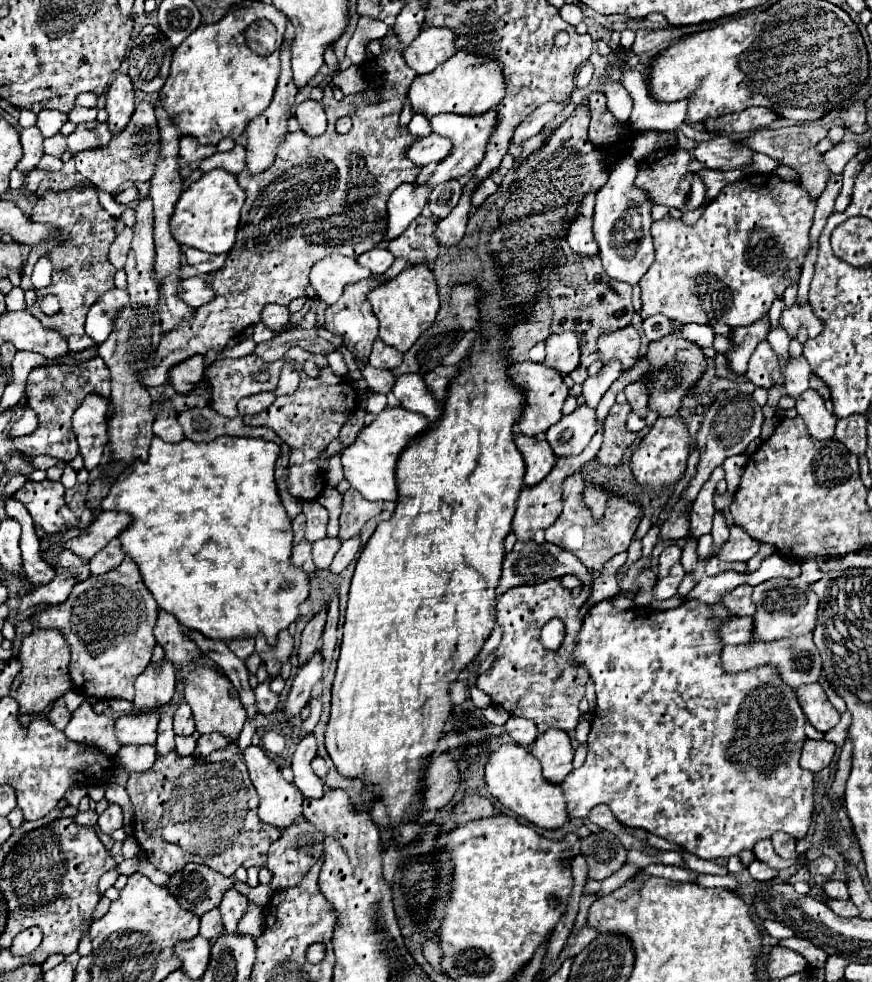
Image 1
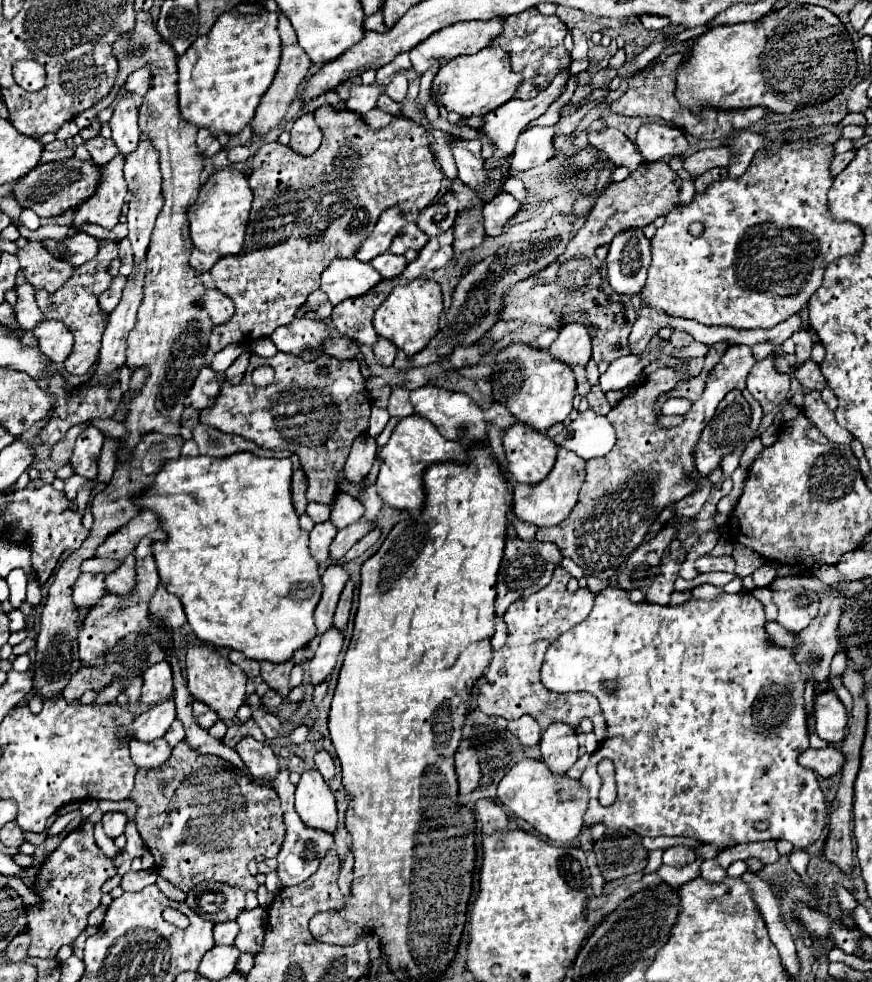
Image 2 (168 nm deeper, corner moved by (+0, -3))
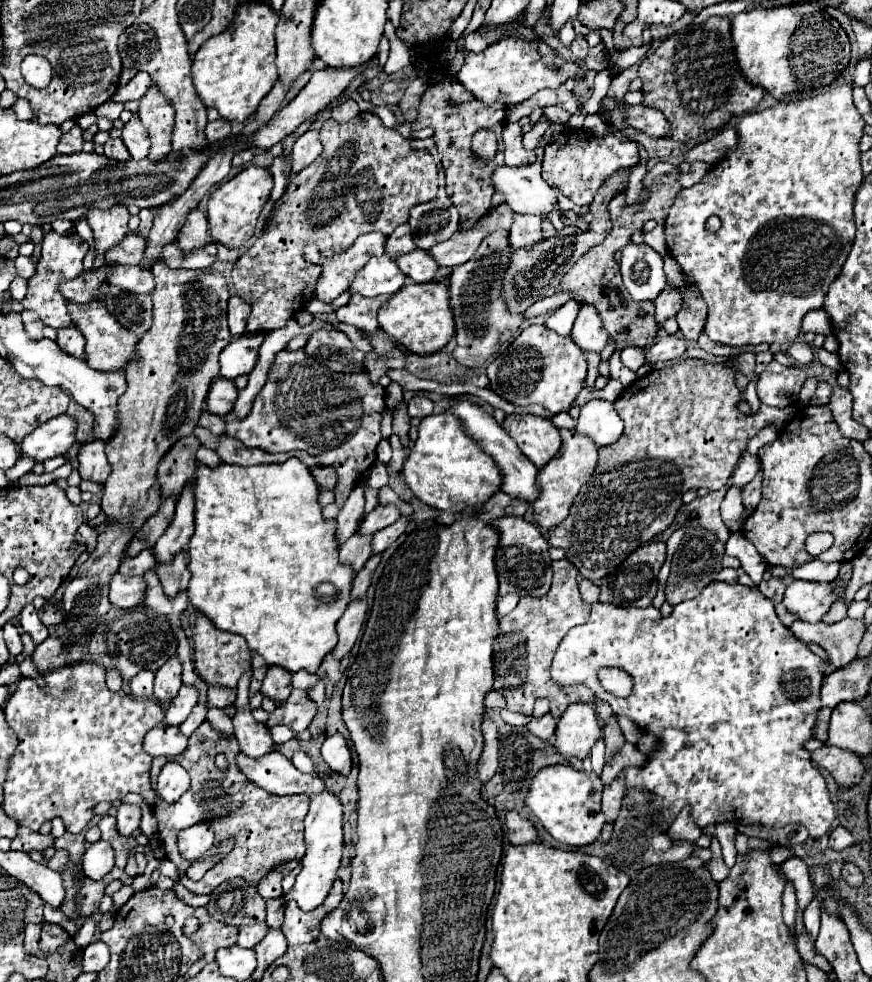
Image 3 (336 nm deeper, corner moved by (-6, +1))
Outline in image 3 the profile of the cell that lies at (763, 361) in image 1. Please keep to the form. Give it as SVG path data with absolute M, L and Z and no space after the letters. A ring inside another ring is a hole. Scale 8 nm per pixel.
M772 360L756 384L758 396L768 406L792 406L798 402L798 394L806 378L808 374L796 364L782 366L776 360Z

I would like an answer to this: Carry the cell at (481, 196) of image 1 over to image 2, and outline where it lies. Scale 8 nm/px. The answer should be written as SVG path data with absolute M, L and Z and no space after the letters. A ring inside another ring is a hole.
M500 192L498 198L492 198L492 202L486 202L482 206L482 216L484 216L484 228L488 236L498 236L502 232L502 226L510 216L514 216L520 210L520 202L508 194Z

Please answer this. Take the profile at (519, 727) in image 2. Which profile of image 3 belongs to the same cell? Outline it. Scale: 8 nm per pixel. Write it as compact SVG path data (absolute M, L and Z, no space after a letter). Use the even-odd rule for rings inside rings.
M546 714L542 718L532 718L532 722L528 724L528 730L542 740L550 740L556 732L556 720L550 714Z

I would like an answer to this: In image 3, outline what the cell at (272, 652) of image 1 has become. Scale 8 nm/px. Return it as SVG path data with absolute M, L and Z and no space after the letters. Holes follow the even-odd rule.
M270 666L260 692L274 702L284 702L286 696L290 696L290 692L292 692L290 678L292 678L292 674L288 670L282 670L280 666Z

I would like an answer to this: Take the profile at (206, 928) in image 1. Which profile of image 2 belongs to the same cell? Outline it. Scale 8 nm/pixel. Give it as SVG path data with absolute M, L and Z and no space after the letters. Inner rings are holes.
M220 922L220 924L214 924L214 942L216 944L232 946L236 934L238 934L238 924L236 922Z

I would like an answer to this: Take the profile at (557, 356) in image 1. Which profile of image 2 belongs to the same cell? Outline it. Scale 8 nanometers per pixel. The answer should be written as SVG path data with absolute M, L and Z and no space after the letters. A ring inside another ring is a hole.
M566 324L548 352L568 366L586 366L590 360L590 336L582 324Z

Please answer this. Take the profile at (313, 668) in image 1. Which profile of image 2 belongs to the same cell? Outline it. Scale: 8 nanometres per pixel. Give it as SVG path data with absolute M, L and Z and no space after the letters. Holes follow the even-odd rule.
M330 628L320 636L320 644L318 644L312 660L308 662L312 686L318 686L320 682L324 682L330 676L330 672L336 666L338 654L342 650L342 642L344 642L344 634L336 628Z

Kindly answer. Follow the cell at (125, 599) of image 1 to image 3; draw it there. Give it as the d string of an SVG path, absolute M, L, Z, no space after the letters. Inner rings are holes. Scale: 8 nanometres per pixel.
M192 482L184 486L182 494L178 496L176 516L170 528L160 536L160 540L154 546L158 564L170 562L174 554L186 548L186 542L190 542L190 534L194 534L194 490L190 490L190 486Z

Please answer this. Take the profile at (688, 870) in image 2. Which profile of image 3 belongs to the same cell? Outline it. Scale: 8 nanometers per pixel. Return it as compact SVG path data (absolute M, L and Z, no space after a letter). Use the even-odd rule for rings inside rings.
M712 840L712 854L714 854L714 860L710 860L710 862L706 862L704 866L712 872L712 878L716 880L716 882L722 882L722 880L726 880L728 878L728 874L730 874L730 870L726 868L726 864L722 862L722 854L720 854L720 844L718 844L718 840Z

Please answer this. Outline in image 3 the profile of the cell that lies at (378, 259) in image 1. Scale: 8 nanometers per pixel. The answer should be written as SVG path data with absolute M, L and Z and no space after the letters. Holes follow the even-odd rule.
M414 248L408 254L402 254L396 260L396 264L408 276L410 282L434 282L436 270L440 268L438 262L426 250L420 250L420 248Z

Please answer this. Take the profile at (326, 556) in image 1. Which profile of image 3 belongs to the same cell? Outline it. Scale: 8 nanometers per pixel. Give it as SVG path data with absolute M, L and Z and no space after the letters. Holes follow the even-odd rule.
M388 504L378 506L364 518L364 522L360 524L358 532L360 534L374 534L374 532L394 524L398 518L400 518L400 510L396 506L388 506Z

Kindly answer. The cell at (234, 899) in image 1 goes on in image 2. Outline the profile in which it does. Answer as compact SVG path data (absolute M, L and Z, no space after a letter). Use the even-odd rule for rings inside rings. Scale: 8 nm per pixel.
M254 908L254 910L242 910L240 918L236 918L240 926L240 934L236 936L234 946L240 952L252 952L256 954L262 948L264 932L266 932L266 910Z

